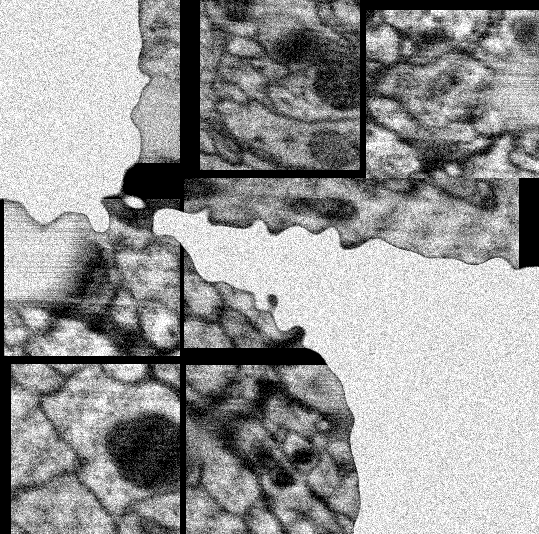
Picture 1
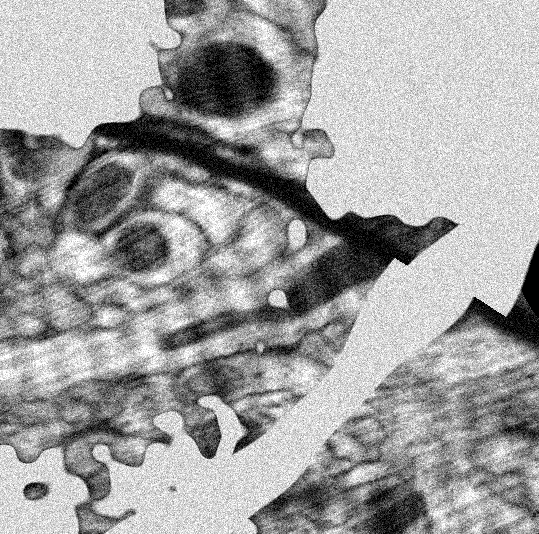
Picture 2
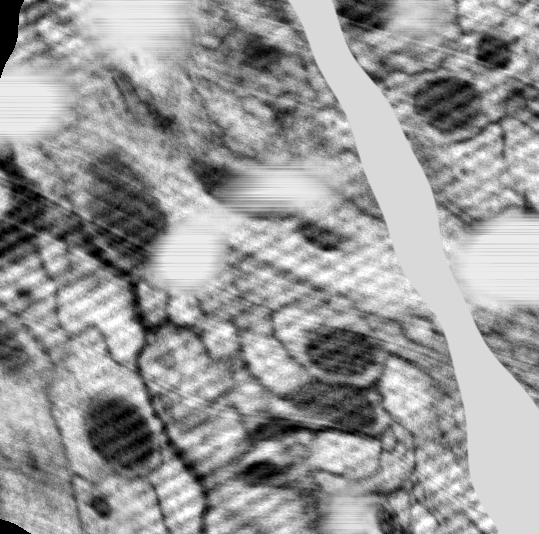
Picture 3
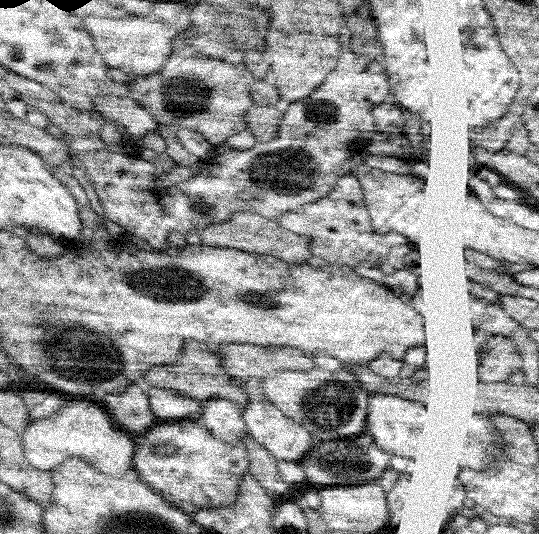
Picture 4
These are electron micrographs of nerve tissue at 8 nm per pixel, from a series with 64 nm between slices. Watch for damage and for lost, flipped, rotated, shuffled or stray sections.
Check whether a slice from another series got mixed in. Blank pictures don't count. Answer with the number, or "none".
none

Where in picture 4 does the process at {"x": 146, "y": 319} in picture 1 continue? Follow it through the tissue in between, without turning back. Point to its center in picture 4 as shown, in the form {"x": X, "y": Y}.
{"x": 169, "y": 405}

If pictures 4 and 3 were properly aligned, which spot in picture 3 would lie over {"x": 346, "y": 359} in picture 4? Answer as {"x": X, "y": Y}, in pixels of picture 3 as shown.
{"x": 374, "y": 315}

